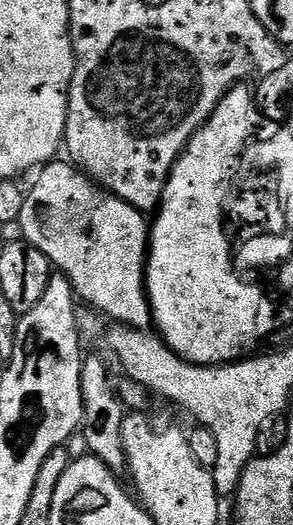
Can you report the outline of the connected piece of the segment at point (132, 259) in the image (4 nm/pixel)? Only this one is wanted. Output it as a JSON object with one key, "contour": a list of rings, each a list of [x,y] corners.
{"contour":[[[52,160],[38,171],[39,179],[32,184],[31,190],[26,191],[27,199],[25,200],[25,208],[21,208],[21,216],[19,217],[17,226],[18,229],[23,229],[22,237],[31,246],[36,246],[41,252],[45,252],[45,256],[51,261],[52,267],[62,277],[68,278],[71,282],[71,287],[74,288],[76,295],[84,303],[94,307],[101,315],[108,319],[114,320],[116,323],[124,326],[134,326],[136,330],[146,331],[152,325],[153,315],[151,312],[151,301],[147,298],[147,256],[149,253],[149,222],[144,211],[133,208],[133,204],[129,204],[125,200],[121,200],[116,194],[110,194],[109,191],[104,190],[98,182],[92,182],[78,166],[72,164],[70,161]]]}

